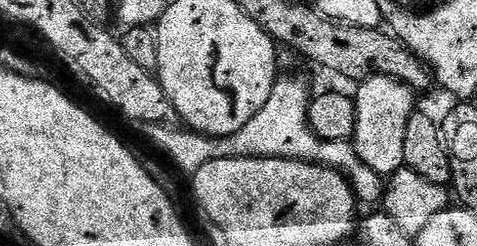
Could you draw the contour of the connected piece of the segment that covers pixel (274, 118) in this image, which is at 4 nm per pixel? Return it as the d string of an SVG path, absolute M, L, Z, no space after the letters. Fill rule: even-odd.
M276 79L273 86L273 94L269 94L269 102L237 130L237 134L228 136L203 136L200 132L193 132L186 127L168 126L166 124L146 125L147 136L180 168L187 174L194 174L205 166L205 162L214 160L236 160L237 158L249 158L250 156L264 156L265 158L285 158L297 162L309 162L320 164L326 168L332 168L343 173L351 187L355 190L356 201L360 205L378 205L383 199L385 191L384 177L378 176L357 154L354 143L351 140L341 142L329 142L321 138L309 126L309 106L313 99L313 92L307 89L303 80Z

